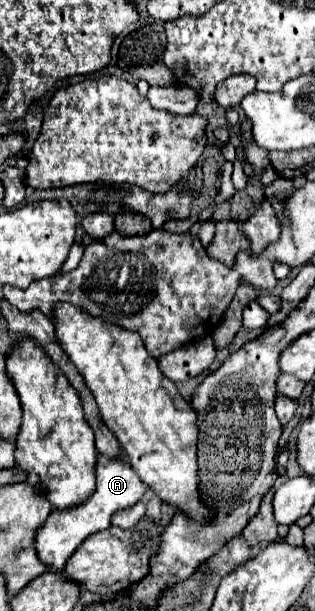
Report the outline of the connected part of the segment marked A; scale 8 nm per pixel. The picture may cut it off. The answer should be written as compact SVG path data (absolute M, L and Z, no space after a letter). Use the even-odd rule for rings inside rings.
M104 454L98 456L96 462L96 490L90 500L66 510L54 510L46 524L36 532L36 550L38 558L52 566L52 570L62 570L66 560L74 554L74 550L94 532L106 530L110 526L110 516L118 510L130 508L142 500L148 486L138 478L138 474L128 466L124 458L108 458Z

